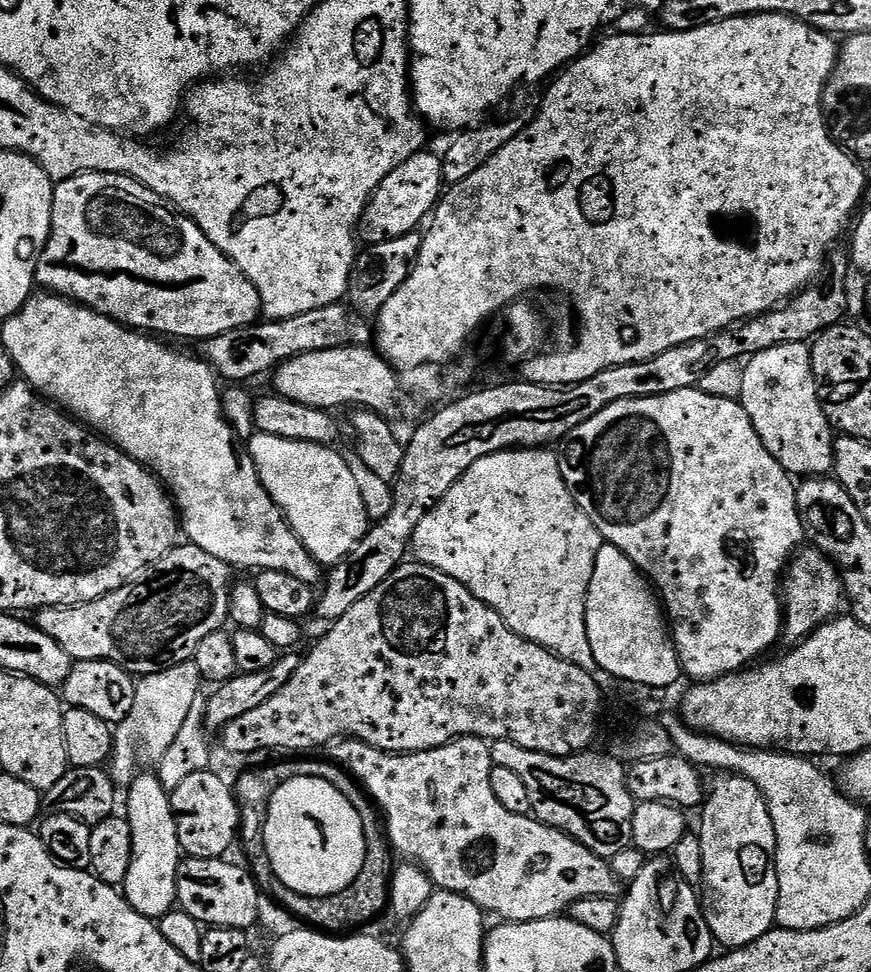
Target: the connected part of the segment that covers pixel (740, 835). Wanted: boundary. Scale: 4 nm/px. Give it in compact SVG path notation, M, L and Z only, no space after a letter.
M724 774L716 785L711 785L710 791L707 793L706 799L702 805L700 816L700 829L698 835L702 842L702 866L704 867L704 878L702 881L702 907L704 917L712 931L713 941L717 945L721 944L721 949L731 950L734 948L745 948L750 946L750 942L758 942L758 938L762 938L762 934L771 932L776 924L776 907L778 906L778 870L776 869L776 835L774 834L774 822L770 818L770 810L768 803L762 798L762 794L758 790L758 786L754 786L754 782L750 782L746 777L739 774Z

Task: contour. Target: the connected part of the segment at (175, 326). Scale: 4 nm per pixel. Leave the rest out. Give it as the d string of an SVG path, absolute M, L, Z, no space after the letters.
M83 172L69 180L59 181L53 187L52 225L46 246L40 252L39 260L36 261L36 284L44 287L41 289L49 293L63 296L64 299L82 304L86 308L92 308L98 314L108 316L117 324L133 330L143 330L148 334L163 334L165 337L185 336L188 340L196 340L195 342L203 342L218 334L226 334L226 330L255 324L262 316L258 290L254 290L250 278L246 278L246 274L242 274L242 270L238 270L238 266L230 258L226 258L226 254L222 254L222 250L218 250L214 242L210 242L207 234L190 217L173 210L158 194L154 194L137 180L131 180L129 176L119 176L113 172Z

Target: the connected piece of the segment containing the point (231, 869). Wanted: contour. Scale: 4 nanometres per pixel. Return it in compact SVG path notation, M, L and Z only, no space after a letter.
M228 858L215 860L181 859L178 866L178 878L176 879L176 902L179 911L190 914L202 926L208 928L243 928L251 929L251 924L260 916L260 889L253 874L247 867L239 868L231 864Z

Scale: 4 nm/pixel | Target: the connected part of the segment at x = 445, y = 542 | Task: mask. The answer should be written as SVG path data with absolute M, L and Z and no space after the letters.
M537 446L478 458L418 522L410 552L419 563L462 582L470 594L493 608L514 634L522 634L522 638L548 648L574 666L595 673L594 650L590 650L586 634L586 598L601 543L600 531L576 505L562 478L559 455Z

